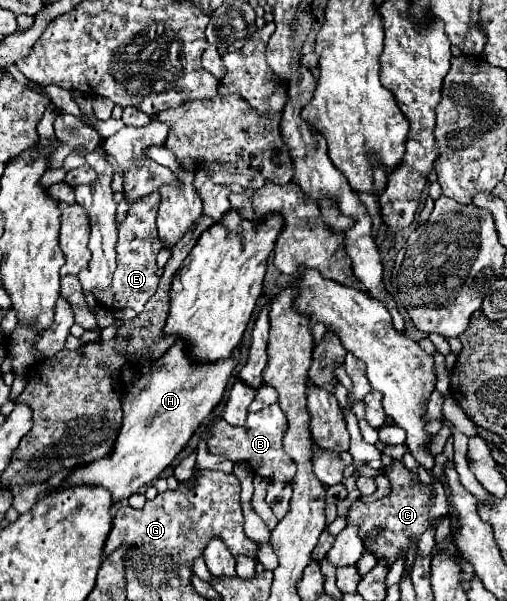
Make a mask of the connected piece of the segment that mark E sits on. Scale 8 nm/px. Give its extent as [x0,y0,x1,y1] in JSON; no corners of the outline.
[95,193,163,313]

